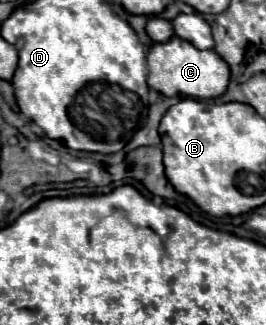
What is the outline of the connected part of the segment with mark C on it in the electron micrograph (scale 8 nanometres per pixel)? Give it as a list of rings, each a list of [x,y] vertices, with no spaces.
[[[178,36],[170,38],[164,44],[152,44],[146,60],[148,60],[148,86],[164,96],[186,96],[198,100],[218,98],[220,94],[224,94],[230,80],[228,64],[214,50],[192,48],[192,44],[180,40]]]

